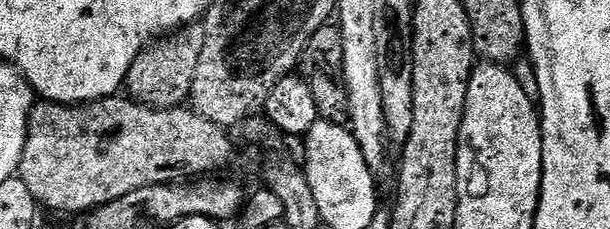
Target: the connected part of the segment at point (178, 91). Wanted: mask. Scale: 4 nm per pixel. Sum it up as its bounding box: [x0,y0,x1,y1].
[125,24,205,110]

